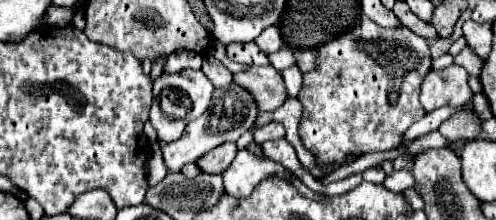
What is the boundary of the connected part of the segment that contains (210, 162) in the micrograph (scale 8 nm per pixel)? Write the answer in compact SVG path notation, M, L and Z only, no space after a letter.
M222 143L222 147L216 147L214 151L208 151L198 159L198 167L204 173L224 173L226 167L232 163L236 155L236 145L234 143Z

